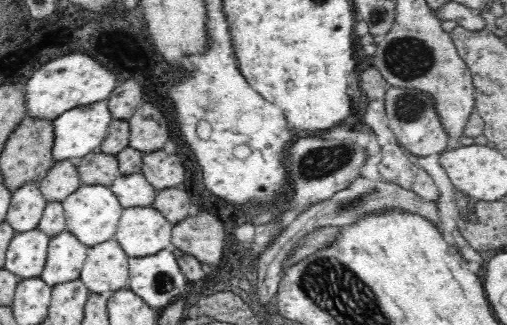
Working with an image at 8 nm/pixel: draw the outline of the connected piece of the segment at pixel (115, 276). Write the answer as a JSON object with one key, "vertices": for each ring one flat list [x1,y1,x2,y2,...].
{"vertices":[[111,239,88,248,80,281,91,296,109,297,119,290,128,289,129,257,121,245]]}

